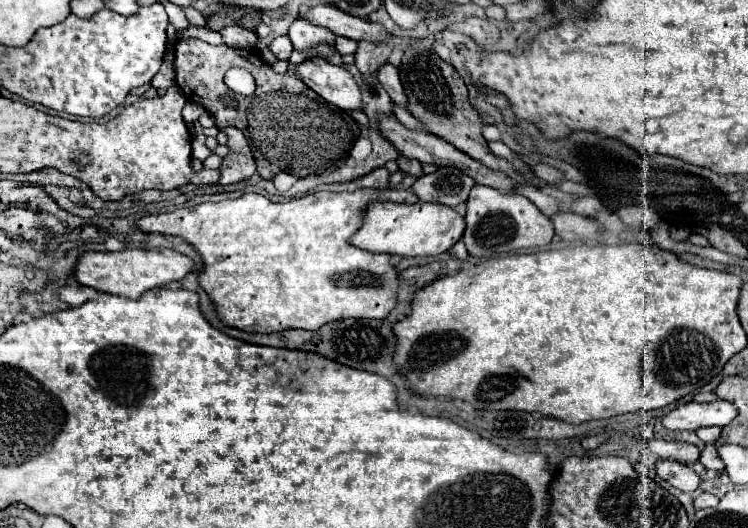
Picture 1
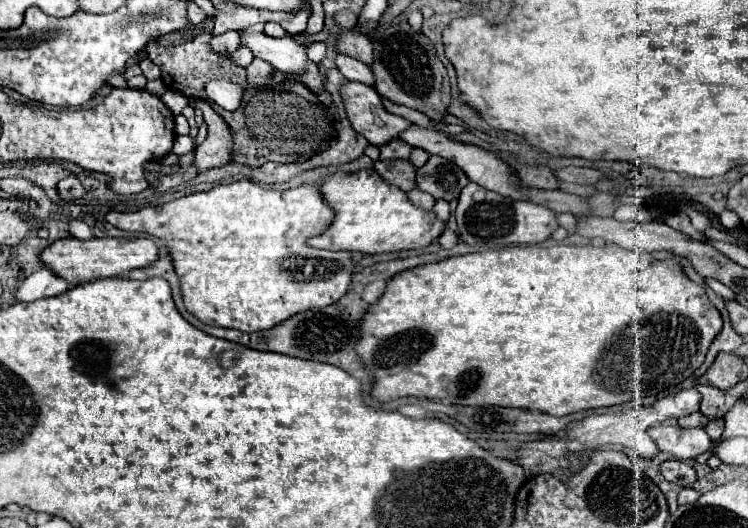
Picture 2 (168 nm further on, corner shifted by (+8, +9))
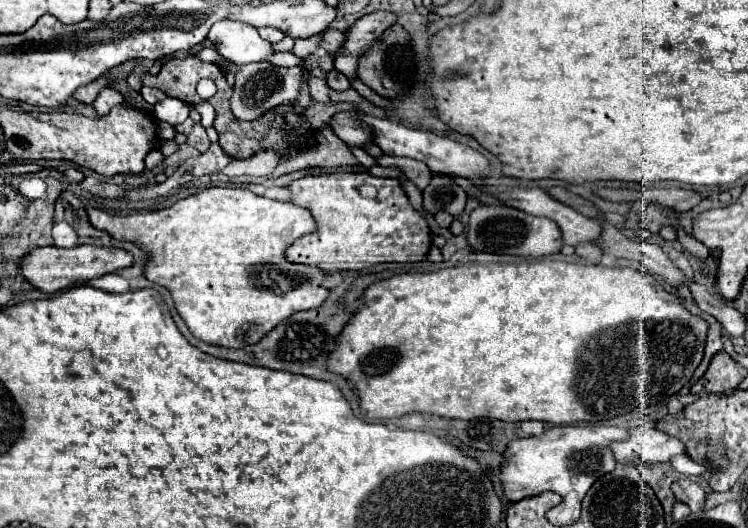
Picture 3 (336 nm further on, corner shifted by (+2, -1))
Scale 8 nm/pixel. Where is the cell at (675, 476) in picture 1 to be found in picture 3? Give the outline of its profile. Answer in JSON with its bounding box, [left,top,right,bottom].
[671,478,705,512]

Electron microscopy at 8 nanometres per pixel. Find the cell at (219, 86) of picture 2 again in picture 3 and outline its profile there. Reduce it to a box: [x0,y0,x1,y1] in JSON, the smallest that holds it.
[227,62,307,120]

